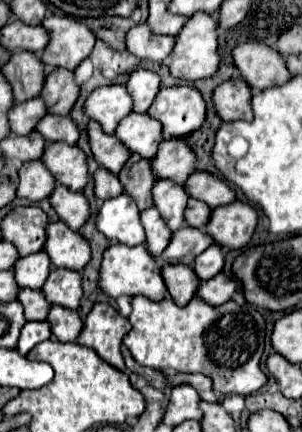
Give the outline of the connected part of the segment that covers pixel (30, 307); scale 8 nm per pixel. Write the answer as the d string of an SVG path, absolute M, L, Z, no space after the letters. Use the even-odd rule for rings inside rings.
M22 288L18 292L18 302L24 306L26 320L36 320L36 322L46 320L48 310L50 310L50 304L46 302L46 298L44 298L44 294L40 290Z

